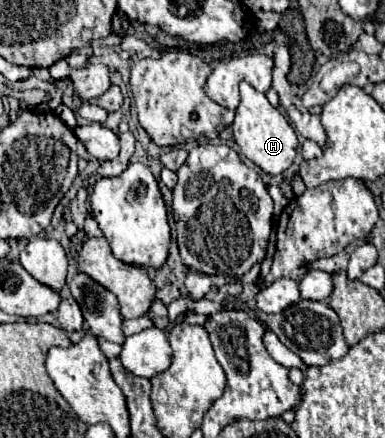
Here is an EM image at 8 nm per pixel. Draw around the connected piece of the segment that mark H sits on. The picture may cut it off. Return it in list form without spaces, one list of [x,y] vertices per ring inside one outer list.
[[[239,83],[241,103],[235,109],[235,121],[233,121],[233,137],[235,143],[241,147],[241,153],[253,161],[257,167],[261,167],[269,175],[281,175],[295,159],[297,151],[297,135],[285,115],[277,111],[263,93],[255,91],[249,83]]]

